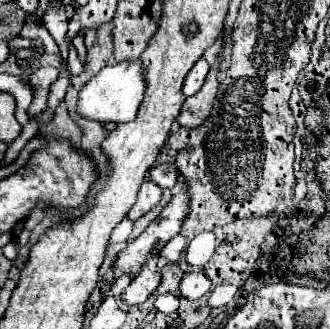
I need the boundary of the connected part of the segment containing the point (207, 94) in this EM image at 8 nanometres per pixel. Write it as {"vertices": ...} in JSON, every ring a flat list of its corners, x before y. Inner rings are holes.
{"vertices":[[221,54,217,56,217,64,211,66,201,90,195,96,191,96,191,98,187,98,183,102,181,114,177,116,179,124,183,124,183,126,199,126,209,116,211,102,213,102,217,86,219,86,219,82,217,82,217,74,219,74,217,66,219,66,219,62,221,62]]}

